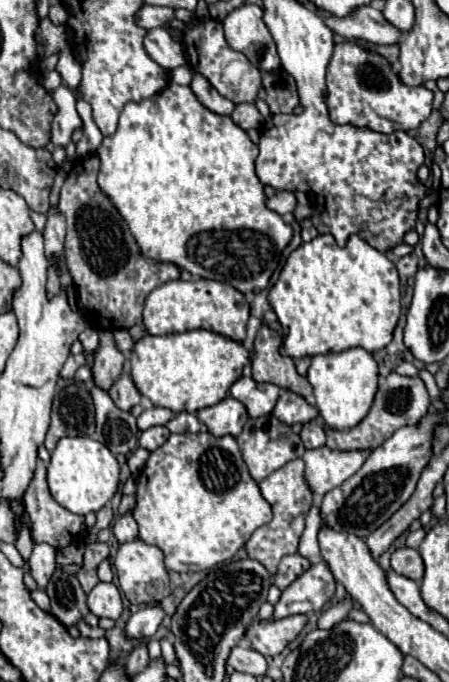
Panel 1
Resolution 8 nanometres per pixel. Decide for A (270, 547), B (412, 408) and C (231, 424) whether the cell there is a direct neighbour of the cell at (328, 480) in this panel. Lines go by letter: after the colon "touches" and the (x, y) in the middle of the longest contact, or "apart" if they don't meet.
A: touches (306, 481)
B: touches (347, 449)
C: apart

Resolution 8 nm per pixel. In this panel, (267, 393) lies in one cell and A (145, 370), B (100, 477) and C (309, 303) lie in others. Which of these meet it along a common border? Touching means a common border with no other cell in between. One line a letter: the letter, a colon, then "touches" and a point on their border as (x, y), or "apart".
A: touches (234, 382)
B: apart
C: apart

